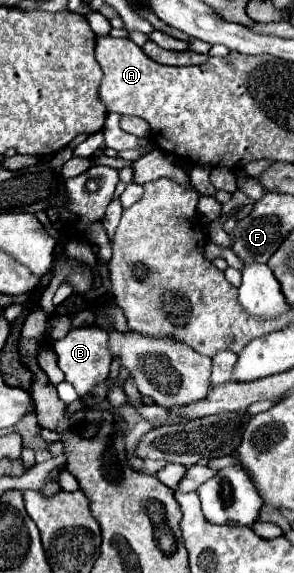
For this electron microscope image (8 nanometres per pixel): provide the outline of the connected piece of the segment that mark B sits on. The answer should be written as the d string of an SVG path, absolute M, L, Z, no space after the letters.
M96 325L72 329L64 339L52 343L52 349L58 355L58 365L64 371L66 381L74 385L74 389L78 391L80 397L86 395L94 385L108 379L110 363L112 363L112 355L108 351L108 335L106 335L106 331L98 329Z

